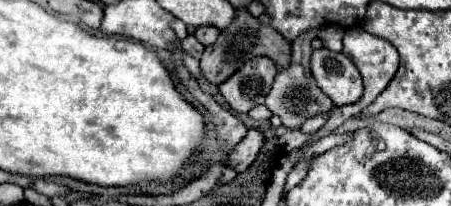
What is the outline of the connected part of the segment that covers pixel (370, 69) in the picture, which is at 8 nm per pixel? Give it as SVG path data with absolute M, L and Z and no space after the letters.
M363 29L345 31L343 53L357 65L365 83L361 103L355 103L357 111L361 111L369 103L373 103L373 99L393 79L399 67L399 53L387 39L375 37Z

